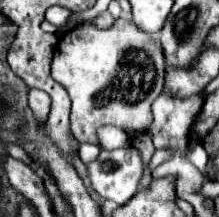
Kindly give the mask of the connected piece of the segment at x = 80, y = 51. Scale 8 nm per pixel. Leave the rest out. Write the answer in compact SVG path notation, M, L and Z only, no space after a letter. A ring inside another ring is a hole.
M118 19L110 29L98 29L92 23L82 23L64 33L52 59L52 77L72 99L70 129L78 141L100 145L98 129L114 125L132 133L148 131L152 125L152 103L164 87L164 53L152 37L140 33L134 23ZM126 57L132 57L132 75L124 77L124 97L104 97L118 81L118 73Z

